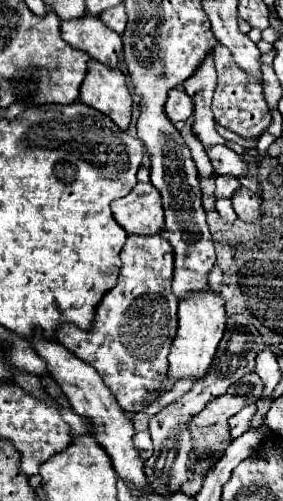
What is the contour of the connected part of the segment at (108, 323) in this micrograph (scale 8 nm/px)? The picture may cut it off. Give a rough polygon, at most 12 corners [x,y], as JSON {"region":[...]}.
{"region":[[129,236],[89,332],[57,342],[125,412],[149,406],[177,334],[173,250]]}

